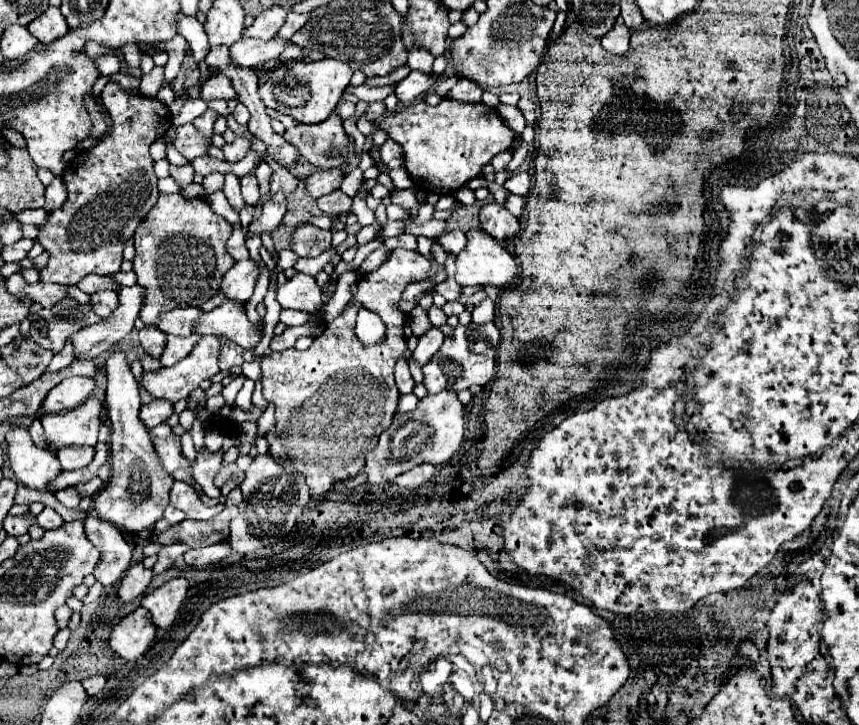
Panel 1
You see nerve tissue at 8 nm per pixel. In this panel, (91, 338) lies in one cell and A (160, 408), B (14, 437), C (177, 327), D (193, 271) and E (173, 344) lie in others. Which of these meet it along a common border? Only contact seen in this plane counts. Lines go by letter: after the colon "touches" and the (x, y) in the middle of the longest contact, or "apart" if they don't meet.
A: apart
B: apart
C: apart
D: touches (142, 299)
E: apart

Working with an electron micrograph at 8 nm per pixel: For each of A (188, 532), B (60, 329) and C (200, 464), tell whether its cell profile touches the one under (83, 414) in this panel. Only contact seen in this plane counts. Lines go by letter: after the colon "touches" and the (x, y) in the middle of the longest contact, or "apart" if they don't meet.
A: apart
B: apart
C: apart

